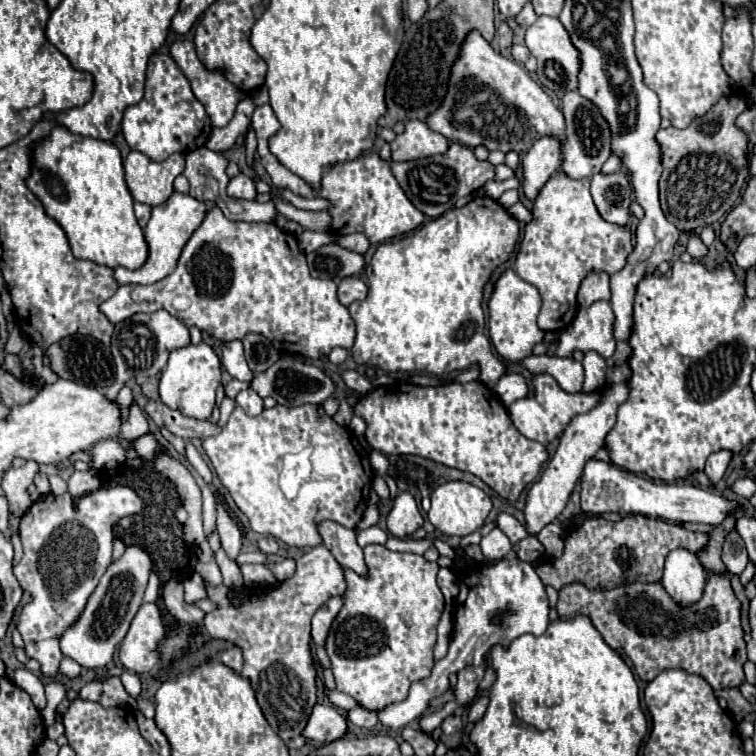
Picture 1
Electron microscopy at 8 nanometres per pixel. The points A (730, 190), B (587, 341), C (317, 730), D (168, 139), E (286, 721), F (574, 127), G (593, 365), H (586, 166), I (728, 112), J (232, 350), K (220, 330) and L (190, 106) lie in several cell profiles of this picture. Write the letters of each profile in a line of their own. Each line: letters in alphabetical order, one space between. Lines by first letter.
A I
B
C
D L
E
F H
G
J
K

